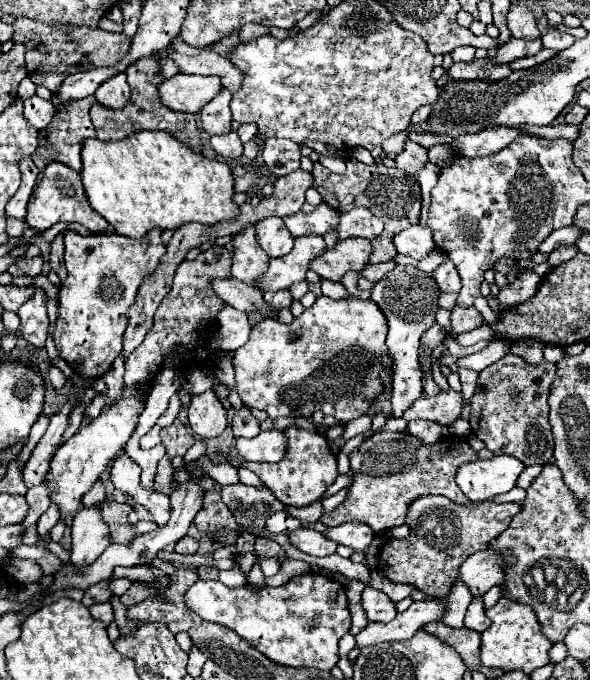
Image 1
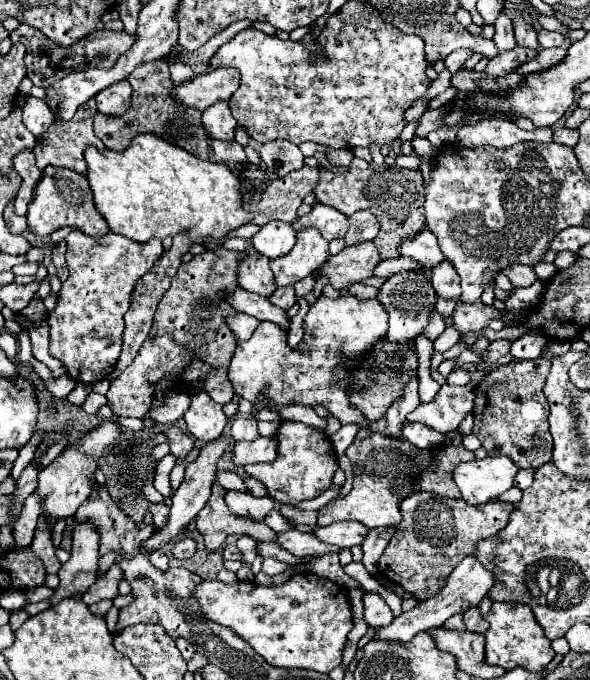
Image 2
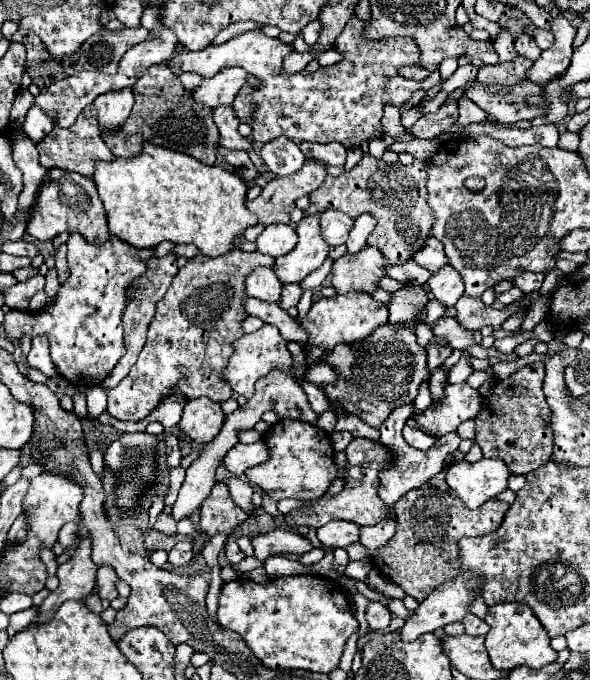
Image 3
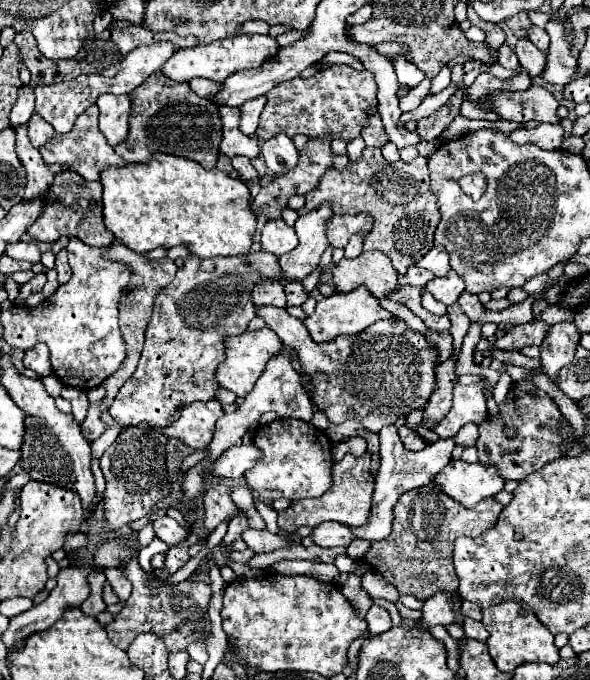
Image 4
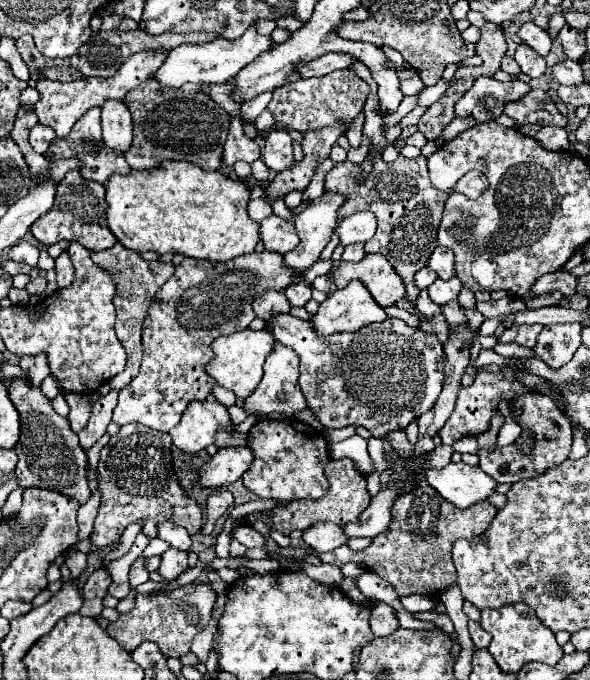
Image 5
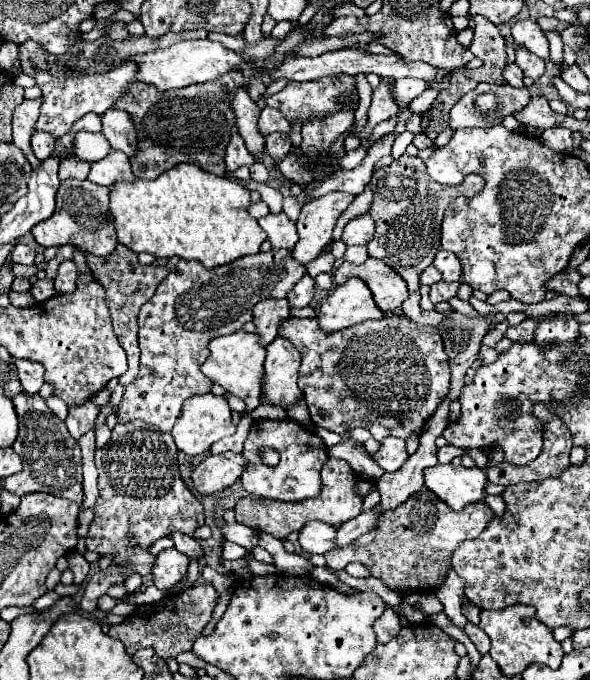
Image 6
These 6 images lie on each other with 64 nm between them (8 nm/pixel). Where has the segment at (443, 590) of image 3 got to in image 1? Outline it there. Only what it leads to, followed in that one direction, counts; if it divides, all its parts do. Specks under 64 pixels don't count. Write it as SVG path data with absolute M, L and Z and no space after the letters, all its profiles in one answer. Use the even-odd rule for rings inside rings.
M474 552L460 566L456 580L464 582L470 588L472 598L482 598L492 586L498 586L500 580L504 580L502 564L504 558L496 556L494 552ZM448 596L414 602L406 612L398 612L396 618L388 624L368 624L356 636L356 646L364 648L370 644L380 644L380 642L408 640L422 626L426 626L430 622L440 622L444 618L446 604L448 604Z

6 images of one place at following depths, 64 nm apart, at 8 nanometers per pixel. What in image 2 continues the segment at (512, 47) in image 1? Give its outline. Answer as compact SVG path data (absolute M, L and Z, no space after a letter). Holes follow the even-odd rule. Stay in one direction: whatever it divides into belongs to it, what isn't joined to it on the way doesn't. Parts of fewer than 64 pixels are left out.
M516 48L512 52L502 52L498 54L496 58L492 58L486 66L486 74L490 78L502 78L502 76L508 76L510 72L516 72L518 66L530 62L532 58L536 56L536 52L528 52L526 48Z

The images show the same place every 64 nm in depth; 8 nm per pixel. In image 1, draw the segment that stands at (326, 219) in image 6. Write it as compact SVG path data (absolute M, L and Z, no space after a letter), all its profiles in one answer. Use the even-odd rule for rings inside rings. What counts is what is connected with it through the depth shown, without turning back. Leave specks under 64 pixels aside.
M306 234L296 238L296 244L290 254L270 260L264 280L260 280L260 290L284 290L294 282L302 282L310 268L310 262L326 250L326 242L318 234Z

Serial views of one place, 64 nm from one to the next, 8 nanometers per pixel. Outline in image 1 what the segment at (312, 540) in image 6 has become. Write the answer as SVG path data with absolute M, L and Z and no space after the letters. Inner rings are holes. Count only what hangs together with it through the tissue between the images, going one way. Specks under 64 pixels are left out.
M346 522L340 526L328 528L322 534L336 544L344 544L344 546L350 546L350 548L362 550L362 552L364 552L364 548L368 548L368 544L372 542L372 536L374 536L372 528L368 528L366 524L360 524L360 522Z

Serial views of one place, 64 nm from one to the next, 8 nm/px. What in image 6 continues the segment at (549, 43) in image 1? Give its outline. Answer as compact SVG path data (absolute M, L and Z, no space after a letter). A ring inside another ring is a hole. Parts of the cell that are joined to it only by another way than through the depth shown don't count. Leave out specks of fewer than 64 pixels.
M516 20L510 28L510 34L520 48L526 48L542 60L548 60L548 40L534 20Z

